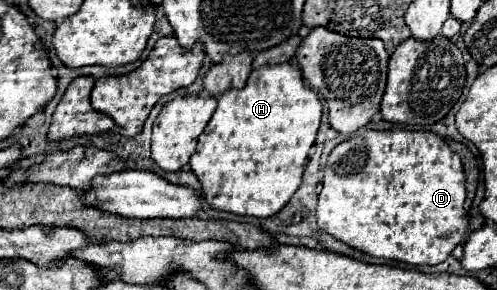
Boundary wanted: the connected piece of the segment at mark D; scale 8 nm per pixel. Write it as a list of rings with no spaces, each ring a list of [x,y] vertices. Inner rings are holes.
[[[362,131],[338,143],[328,155],[322,191],[318,195],[318,229],[372,257],[396,259],[410,265],[438,265],[468,235],[470,217],[464,209],[466,177],[460,155],[432,131]]]

